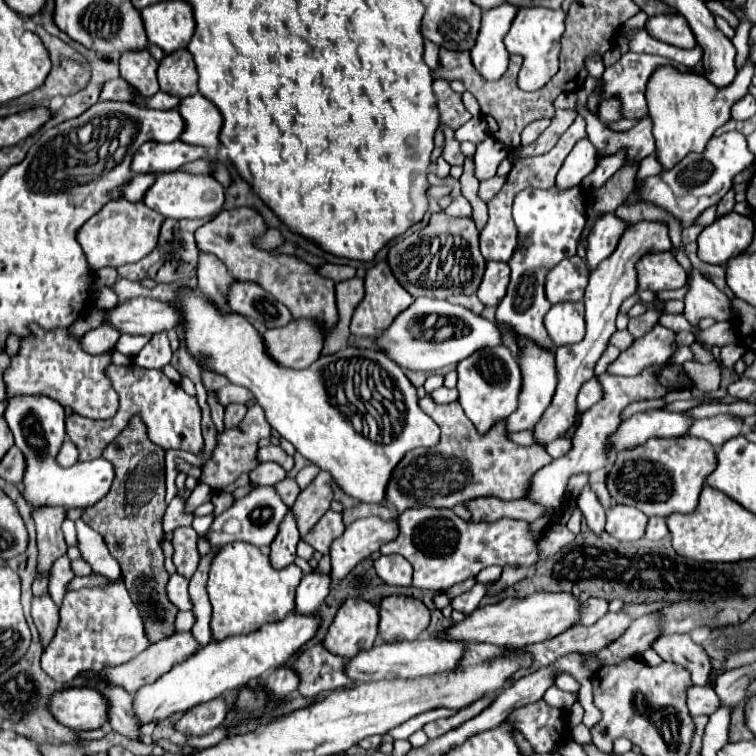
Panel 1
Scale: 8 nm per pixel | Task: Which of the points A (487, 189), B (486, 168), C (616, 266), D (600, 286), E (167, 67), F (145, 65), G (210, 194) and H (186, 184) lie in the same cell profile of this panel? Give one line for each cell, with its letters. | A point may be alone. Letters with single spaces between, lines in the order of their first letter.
A
B
C D
E
F
G H

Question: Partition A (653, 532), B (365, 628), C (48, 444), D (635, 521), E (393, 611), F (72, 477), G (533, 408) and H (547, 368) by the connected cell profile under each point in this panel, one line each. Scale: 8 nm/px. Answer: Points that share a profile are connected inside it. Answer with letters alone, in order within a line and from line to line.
A
B
C F
D
E
G H

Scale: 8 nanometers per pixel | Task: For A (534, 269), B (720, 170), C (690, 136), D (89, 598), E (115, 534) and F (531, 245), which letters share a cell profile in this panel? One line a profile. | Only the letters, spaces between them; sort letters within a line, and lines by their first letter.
A F
B
C
D
E

